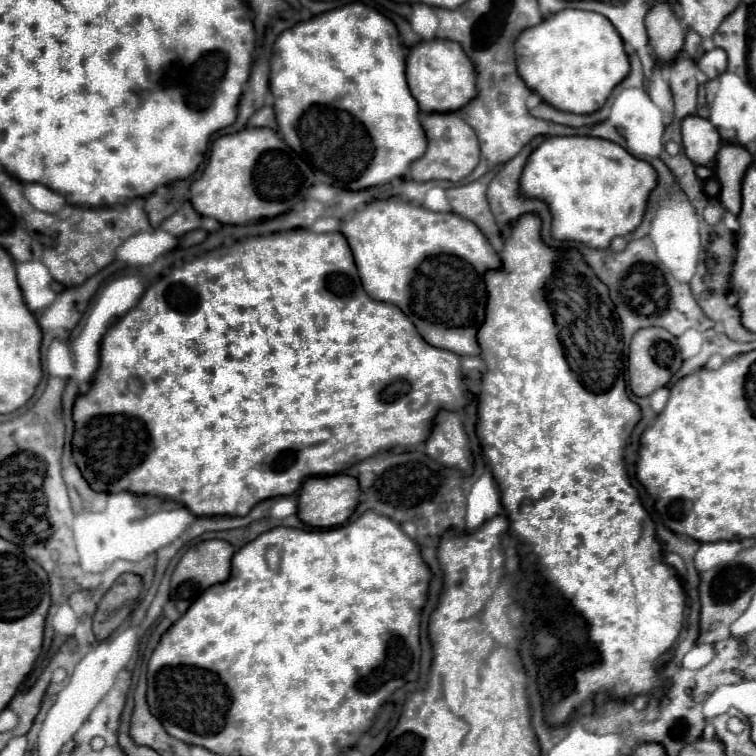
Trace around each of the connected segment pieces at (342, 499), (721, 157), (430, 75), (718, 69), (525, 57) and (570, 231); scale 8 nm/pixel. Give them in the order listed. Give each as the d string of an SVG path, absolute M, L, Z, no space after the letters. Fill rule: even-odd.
M333 474L333 476L313 476L305 480L301 494L299 494L299 518L317 528L331 528L341 526L349 520L355 512L359 502L359 482L347 474Z
M725 142L717 154L717 180L721 182L719 202L735 216L741 210L741 180L753 162L749 150L737 142Z
M431 40L419 42L407 56L407 84L421 112L457 112L477 96L475 70L457 42Z
M713 48L707 50L699 60L697 60L699 70L711 80L717 78L719 74L723 74L727 70L727 54L721 48Z
M567 8L551 14L539 26L523 30L523 34L519 34L515 40L513 50L517 60L517 74L527 84L527 88L537 92L549 106L567 110L571 114L591 114L599 110L609 98L611 90L629 74L629 58L623 50L621 36L611 26L611 22L597 12Z
M551 136L527 160L521 192L543 198L553 214L551 234L557 240L577 240L589 248L609 248L615 236L633 232L645 216L657 172L645 160L631 156L615 142L591 136Z

